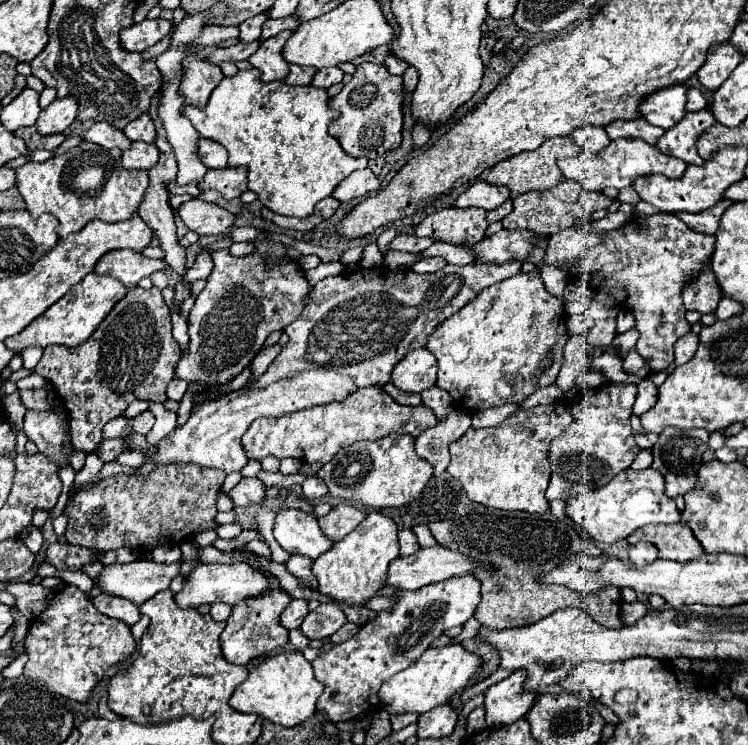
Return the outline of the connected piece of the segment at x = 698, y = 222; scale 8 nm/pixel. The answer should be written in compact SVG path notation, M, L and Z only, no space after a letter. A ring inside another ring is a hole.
M726 198L720 200L716 206L712 206L712 210L704 210L700 214L676 214L690 230L694 232L702 232L702 234L714 234L718 230L718 220L724 214L724 210L730 206L732 202L728 202Z

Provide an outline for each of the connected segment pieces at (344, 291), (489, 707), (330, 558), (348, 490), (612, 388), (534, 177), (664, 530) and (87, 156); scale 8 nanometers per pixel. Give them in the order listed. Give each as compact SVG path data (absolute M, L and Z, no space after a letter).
M516 260L506 264L494 264L494 262L474 262L466 266L448 264L432 274L416 274L414 270L390 270L386 266L380 266L370 270L358 268L356 272L342 272L338 276L320 280L312 288L310 304L302 310L302 314L292 324L284 328L290 340L286 342L286 346L282 346L282 352L268 366L268 370L260 378L256 378L250 386L236 392L228 392L218 400L200 404L180 430L170 432L158 444L158 452L154 456L148 456L148 462L142 468L138 468L136 476L146 476L158 464L172 464L172 462L196 464L200 468L220 468L224 472L234 472L234 470L240 472L248 462L242 446L242 436L256 418L284 416L320 404L342 402L356 388L384 386L390 380L394 366L408 352L416 348L424 348L430 334L444 320L454 316L462 306L474 300L484 288L498 284L506 278L512 278L520 270L522 270L522 262Z
M516 670L486 690L484 708L488 728L508 726L528 714L528 710L534 706L536 692L528 692L524 688L526 678L528 674L524 674L524 670Z
M370 512L354 532L314 560L312 572L318 578L318 592L334 598L334 602L366 606L368 600L386 586L386 572L394 558L398 558L398 528L394 520L382 516L380 512Z
M388 434L380 440L354 442L336 458L322 466L318 476L330 490L330 496L372 508L400 508L412 502L432 478L432 466L414 450L414 436Z
M606 382L600 388L582 392L582 398L572 406L572 424L548 446L550 460L550 484L546 490L548 500L570 500L578 494L602 488L616 474L630 468L632 460L640 452L630 430L632 404L638 388L634 384Z
M566 136L566 138L552 138L552 140L546 140L534 152L524 152L524 154L512 156L512 158L502 160L500 164L492 166L486 172L484 180L488 184L494 184L494 186L506 186L512 194L524 194L524 192L530 192L530 190L550 190L550 188L554 188L562 180L560 168L556 164L558 158L576 156L578 152L580 152L580 148L576 146L576 142L572 142L570 136Z
M682 524L644 526L642 530L630 536L630 542L640 542L640 540L652 542L660 552L660 558L666 560L690 562L704 554L704 548L700 546L700 542L696 542L692 530L688 530L688 526Z
M80 142L76 148L46 162L28 162L16 168L16 188L32 216L48 212L58 218L60 238L80 232L94 218L104 222L128 220L144 196L148 174L142 170L126 170L120 156L122 152L118 148L108 150L92 142Z

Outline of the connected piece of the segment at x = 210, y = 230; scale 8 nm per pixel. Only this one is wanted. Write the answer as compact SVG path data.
M188 200L180 206L178 214L196 234L222 234L234 224L234 214L204 200Z

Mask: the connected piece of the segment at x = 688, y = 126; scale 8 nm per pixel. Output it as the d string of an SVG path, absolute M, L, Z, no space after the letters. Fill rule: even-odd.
M708 108L700 112L686 112L676 126L664 132L664 136L656 142L656 146L658 150L662 150L662 154L676 156L688 164L700 166L704 164L704 160L696 152L696 140L706 128L714 124L716 124L714 114Z

